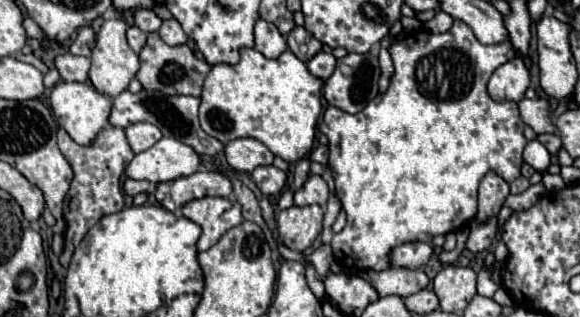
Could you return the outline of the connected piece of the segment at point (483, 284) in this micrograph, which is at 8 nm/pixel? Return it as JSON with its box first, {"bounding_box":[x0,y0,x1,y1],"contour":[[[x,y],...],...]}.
{"bounding_box":[477,269,501,297],"contour":[[[481,269],[481,271],[477,273],[477,293],[479,293],[479,295],[493,297],[493,293],[495,293],[499,287],[501,287],[501,285],[491,279],[491,275],[489,275],[487,269]]]}

